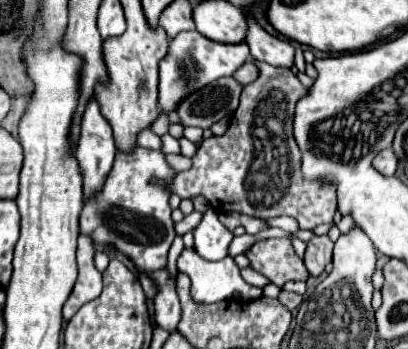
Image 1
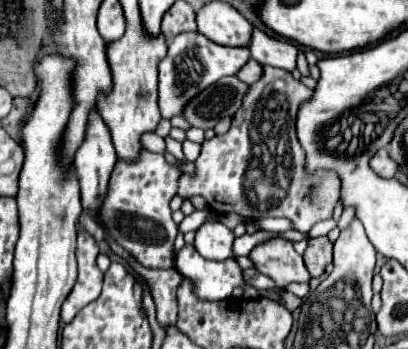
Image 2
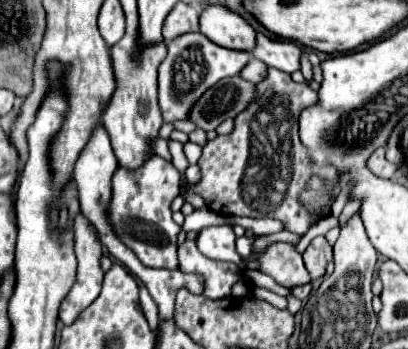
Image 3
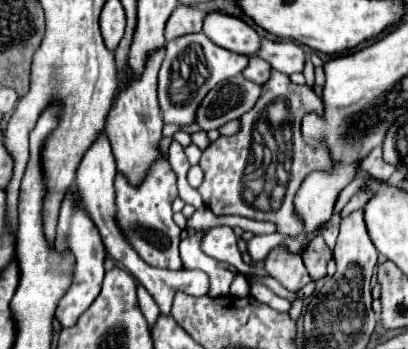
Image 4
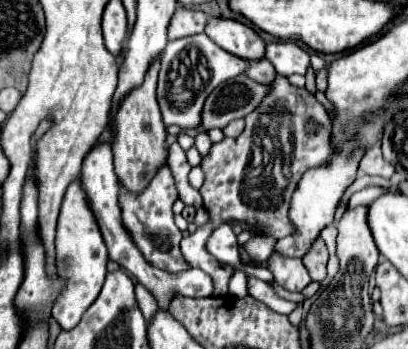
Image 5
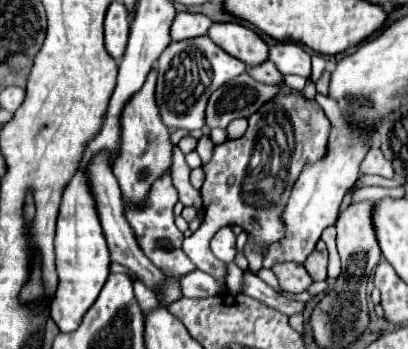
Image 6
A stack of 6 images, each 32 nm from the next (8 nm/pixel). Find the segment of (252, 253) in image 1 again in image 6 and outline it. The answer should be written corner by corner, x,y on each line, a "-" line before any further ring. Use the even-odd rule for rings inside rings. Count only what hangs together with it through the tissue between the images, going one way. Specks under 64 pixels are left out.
276,264
272,272
276,274
280,286
288,292
304,292
312,284
312,278
302,264

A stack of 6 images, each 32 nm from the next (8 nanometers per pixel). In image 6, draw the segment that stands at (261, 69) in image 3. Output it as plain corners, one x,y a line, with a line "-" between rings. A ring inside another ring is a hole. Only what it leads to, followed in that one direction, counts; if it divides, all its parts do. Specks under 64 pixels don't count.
266,60
264,64
258,64
256,68
250,68
248,74
262,84
278,84
282,80
282,74
276,70
276,66
270,60

